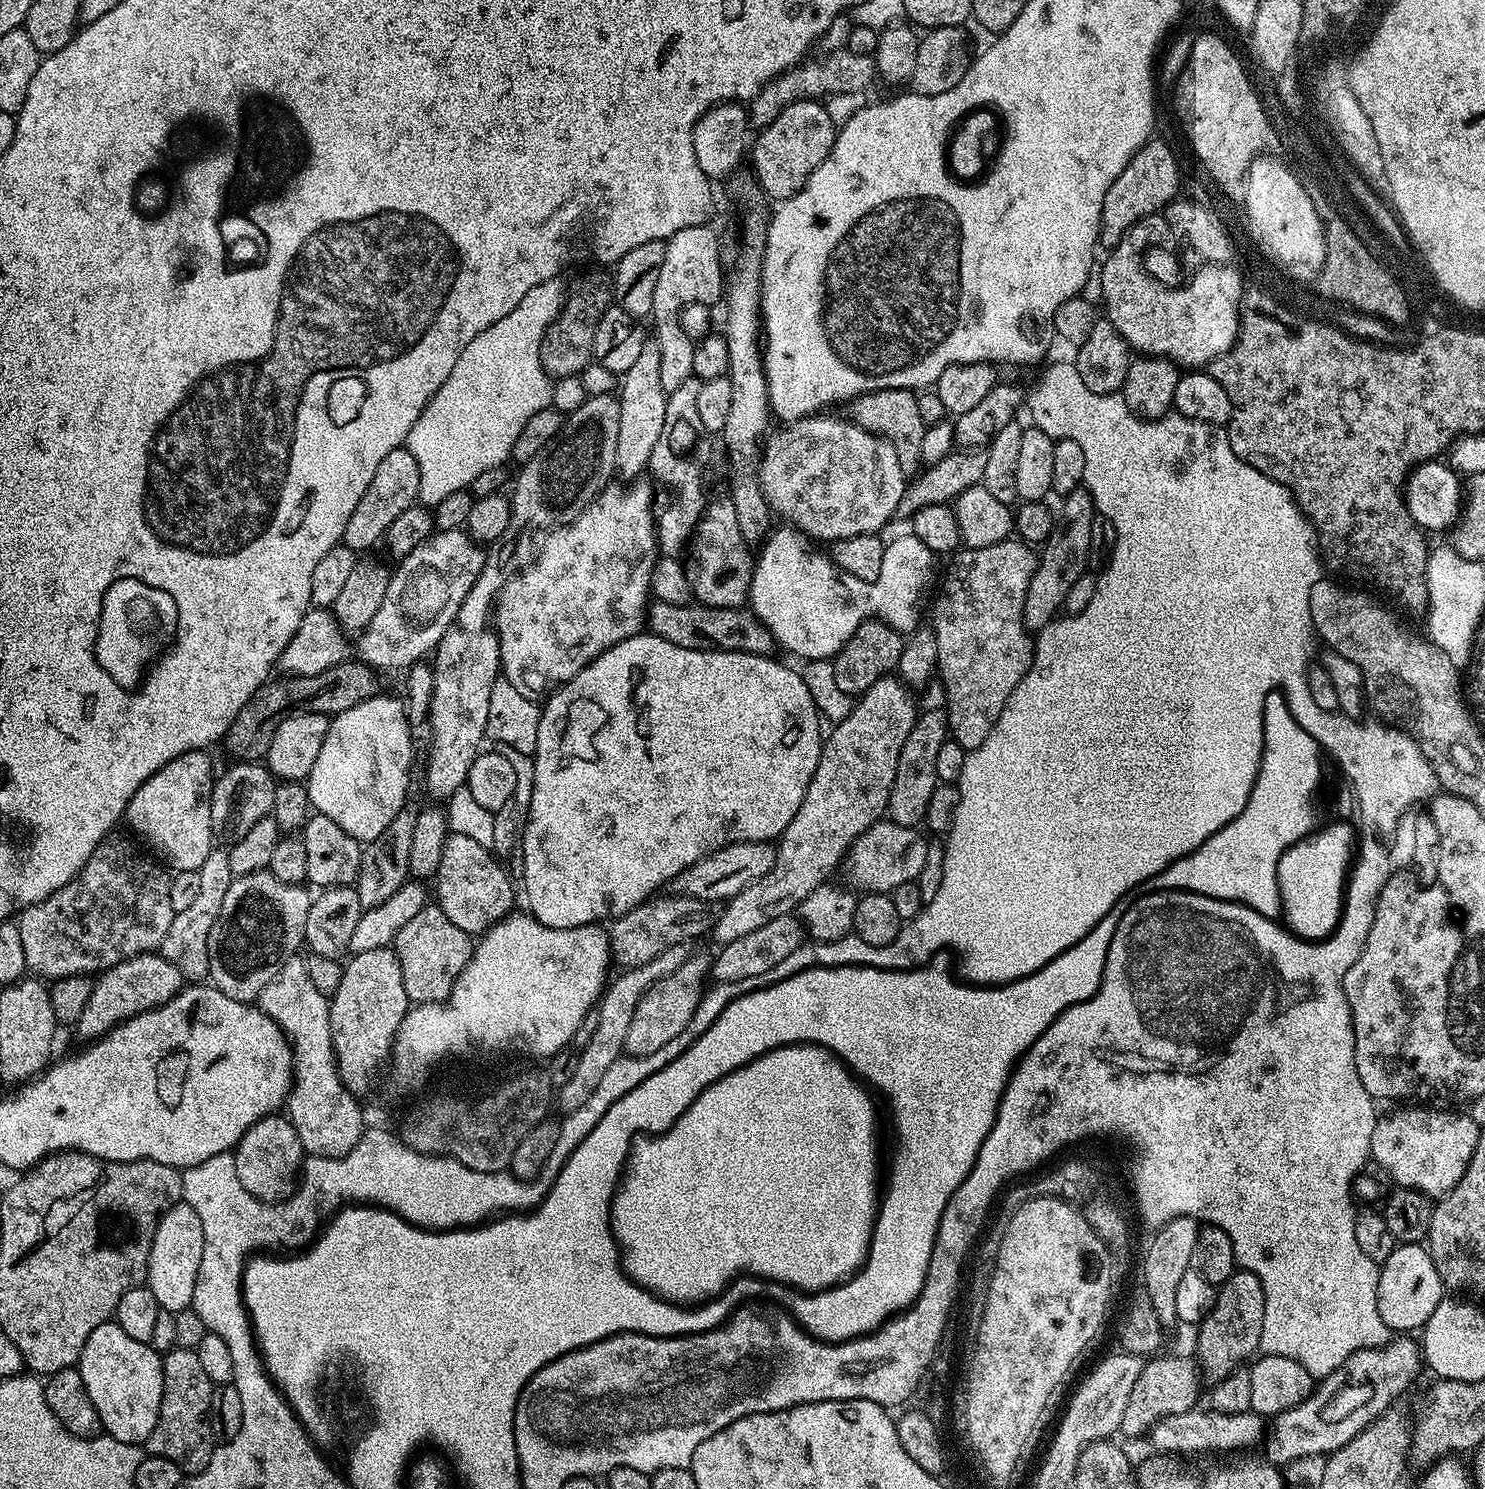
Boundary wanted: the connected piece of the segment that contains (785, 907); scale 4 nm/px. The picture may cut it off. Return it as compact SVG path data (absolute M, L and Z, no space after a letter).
M892 674L884 676L862 693L853 703L849 716L837 723L829 736L827 733L820 750L818 770L814 770L814 778L810 778L810 786L806 790L802 806L798 806L798 814L790 818L790 826L786 826L786 830L778 838L776 865L765 876L758 878L758 882L746 886L746 890L742 890L719 909L716 925L710 933L711 939L717 940L717 945L734 942L734 938L751 934L753 930L758 930L758 926L774 922L774 918L795 913L810 893L829 883L831 876L828 875L835 868L837 871L841 867L852 843L887 813L894 774L898 770L898 758L918 715L918 707L916 708L911 695L913 693L903 680Z

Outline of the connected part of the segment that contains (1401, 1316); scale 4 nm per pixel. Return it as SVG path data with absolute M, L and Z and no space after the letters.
M1423 1243L1397 1244L1396 1249L1379 1265L1380 1277L1378 1278L1378 1314L1382 1314L1382 1322L1386 1322L1389 1329L1396 1334L1412 1334L1412 1331L1423 1329L1424 1323L1438 1310L1438 1302L1444 1299L1446 1289L1438 1270L1432 1261Z

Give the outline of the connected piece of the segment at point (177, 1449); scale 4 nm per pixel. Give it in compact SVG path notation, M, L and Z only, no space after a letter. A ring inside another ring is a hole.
M162 1390L158 1422L146 1442L149 1456L170 1458L182 1470L202 1470L210 1462L212 1434L212 1392L168 1392Z

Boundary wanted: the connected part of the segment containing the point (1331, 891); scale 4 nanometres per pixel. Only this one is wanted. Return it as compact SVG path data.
M1328 822L1324 836L1316 836L1316 840L1300 844L1300 848L1292 848L1284 861L1278 862L1277 881L1280 888L1284 888L1288 920L1292 920L1304 936L1320 936L1320 932L1331 936L1340 922L1346 877L1354 860L1354 828L1348 824Z

